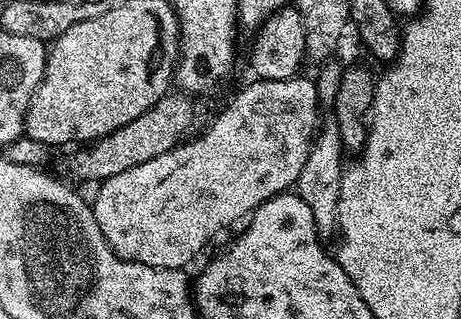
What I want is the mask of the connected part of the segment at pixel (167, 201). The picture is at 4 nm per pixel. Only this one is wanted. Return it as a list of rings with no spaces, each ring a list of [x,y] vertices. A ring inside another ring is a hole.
[[[298,75],[286,81],[250,82],[194,141],[179,143],[171,151],[147,159],[147,163],[127,167],[127,171],[119,171],[119,175],[111,175],[96,186],[97,198],[92,198],[91,204],[99,231],[123,259],[147,263],[147,267],[185,269],[220,229],[248,218],[267,199],[296,186],[319,128],[316,80],[308,81],[305,75]]]

